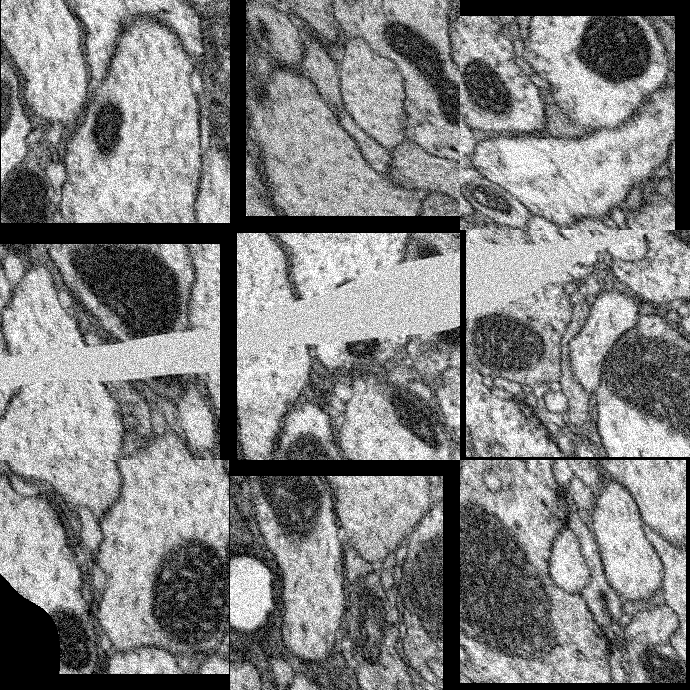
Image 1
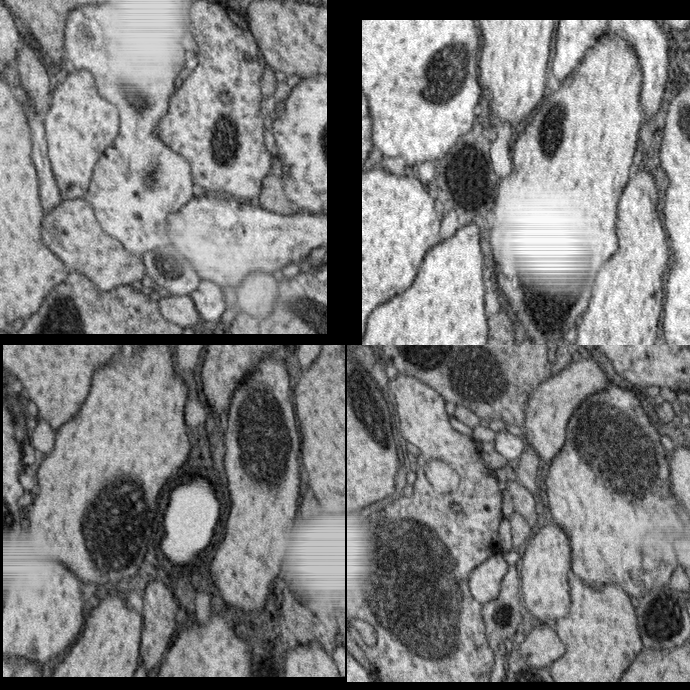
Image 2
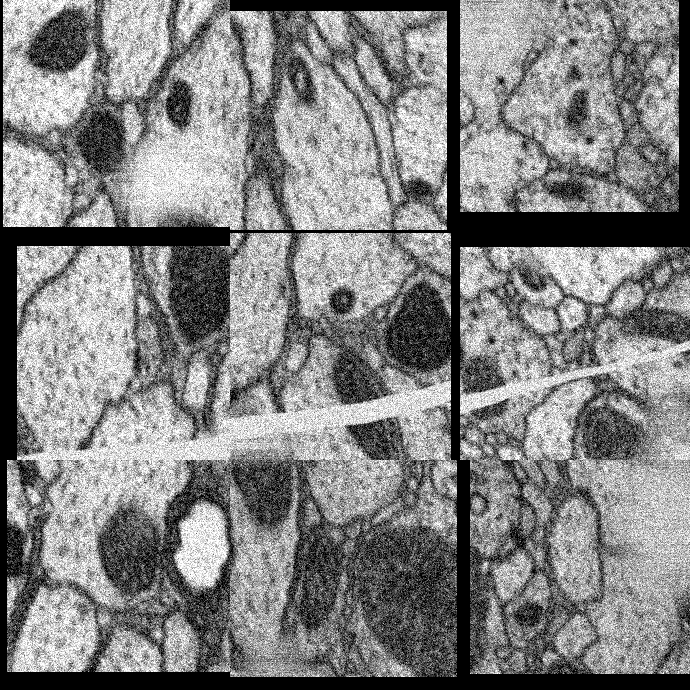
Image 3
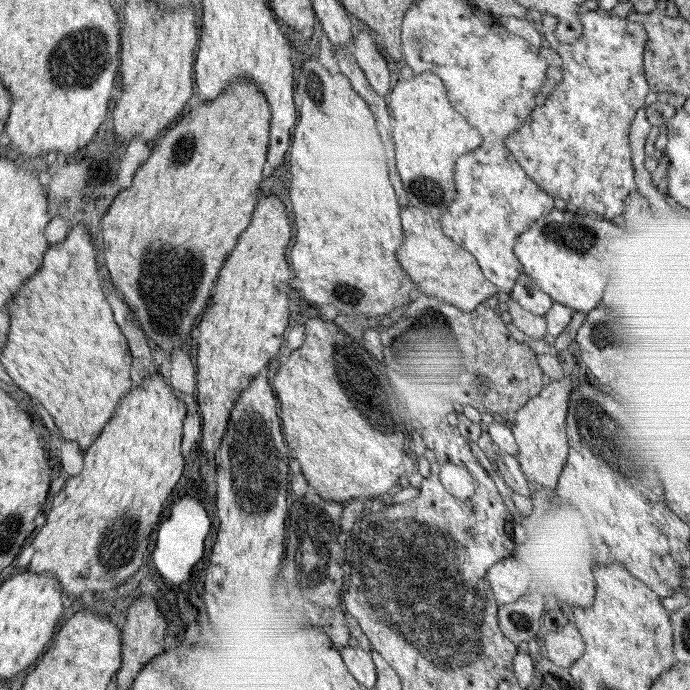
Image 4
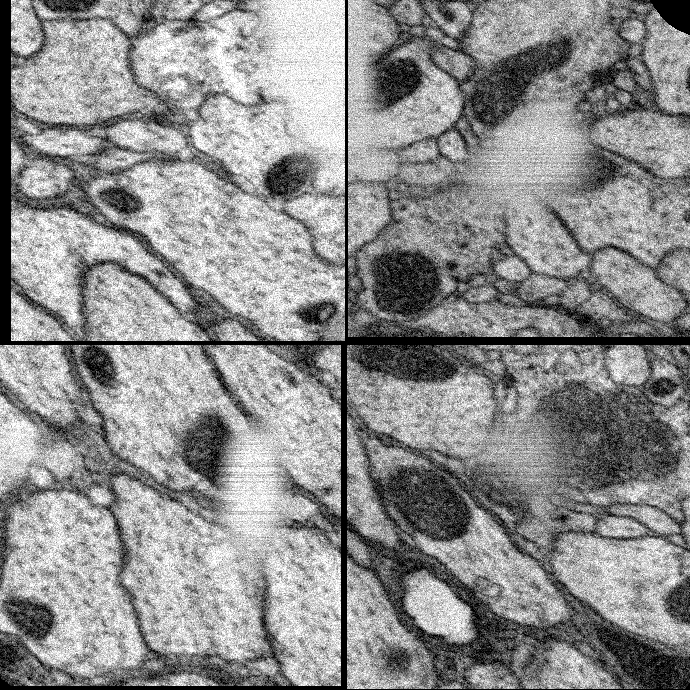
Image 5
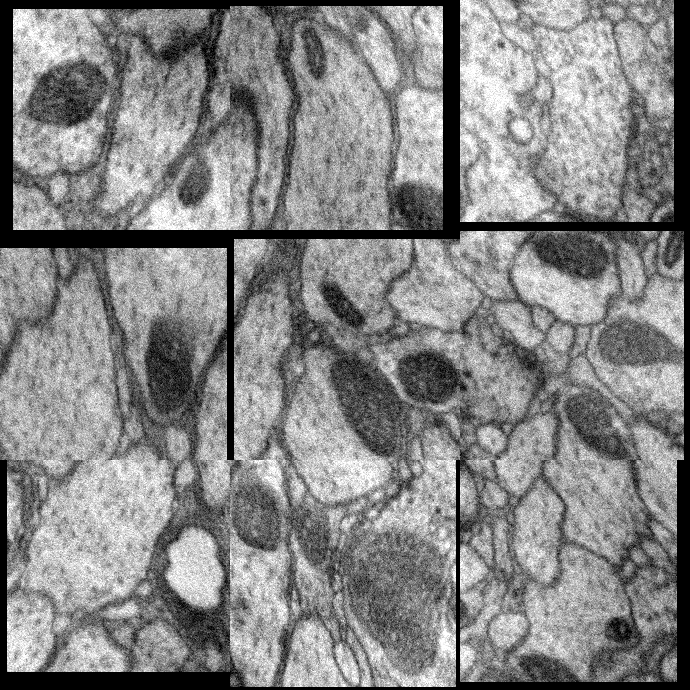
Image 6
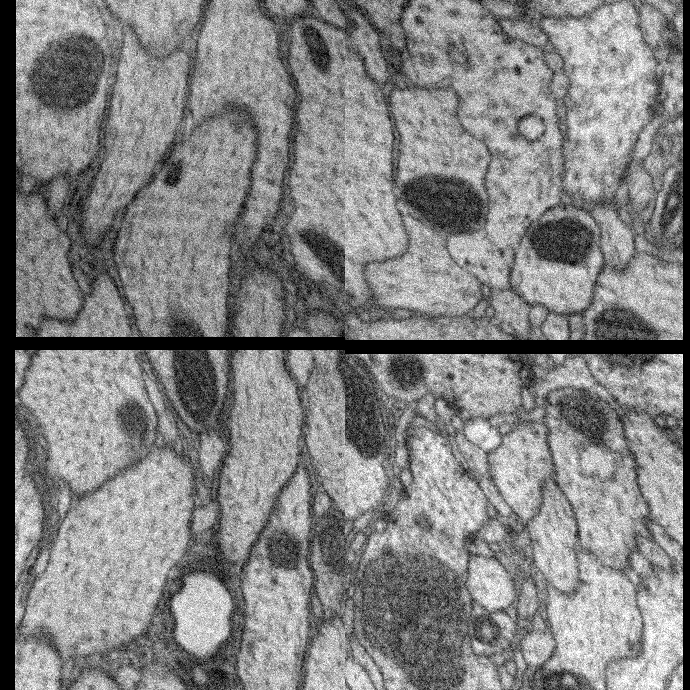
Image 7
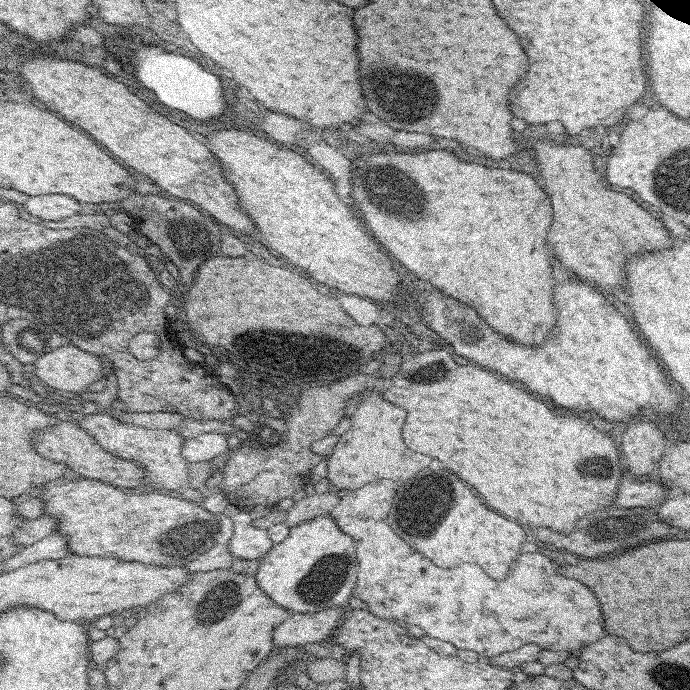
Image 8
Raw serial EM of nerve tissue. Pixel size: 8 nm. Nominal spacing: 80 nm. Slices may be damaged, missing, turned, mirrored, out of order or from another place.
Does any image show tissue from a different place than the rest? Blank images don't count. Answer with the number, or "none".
none

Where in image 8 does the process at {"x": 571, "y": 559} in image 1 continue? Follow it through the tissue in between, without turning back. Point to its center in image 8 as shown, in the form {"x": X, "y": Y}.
{"x": 69, "y": 369}

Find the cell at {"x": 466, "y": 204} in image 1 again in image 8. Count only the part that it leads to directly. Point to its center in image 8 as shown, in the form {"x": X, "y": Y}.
{"x": 370, "y": 448}

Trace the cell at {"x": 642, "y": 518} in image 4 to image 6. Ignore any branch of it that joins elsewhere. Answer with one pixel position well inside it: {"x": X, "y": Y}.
{"x": 589, "y": 465}

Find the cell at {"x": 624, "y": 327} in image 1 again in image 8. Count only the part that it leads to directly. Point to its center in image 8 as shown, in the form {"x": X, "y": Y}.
{"x": 157, "y": 451}

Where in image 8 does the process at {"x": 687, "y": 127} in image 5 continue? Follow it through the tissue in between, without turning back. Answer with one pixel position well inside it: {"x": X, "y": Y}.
{"x": 71, "y": 588}

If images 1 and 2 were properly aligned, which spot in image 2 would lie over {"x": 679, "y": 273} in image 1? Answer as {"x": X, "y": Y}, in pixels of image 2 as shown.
{"x": 662, "y": 354}

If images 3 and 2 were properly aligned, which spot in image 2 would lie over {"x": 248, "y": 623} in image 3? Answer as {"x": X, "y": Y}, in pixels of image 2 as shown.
{"x": 237, "y": 595}

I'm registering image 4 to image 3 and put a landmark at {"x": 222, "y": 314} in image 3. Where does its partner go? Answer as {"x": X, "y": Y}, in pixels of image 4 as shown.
{"x": 192, "y": 286}

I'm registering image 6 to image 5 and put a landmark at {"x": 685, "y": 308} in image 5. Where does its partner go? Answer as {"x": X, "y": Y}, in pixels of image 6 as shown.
{"x": 545, "y": 591}

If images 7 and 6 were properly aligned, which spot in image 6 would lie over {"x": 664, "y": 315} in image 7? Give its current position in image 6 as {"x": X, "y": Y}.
{"x": 674, "y": 330}

